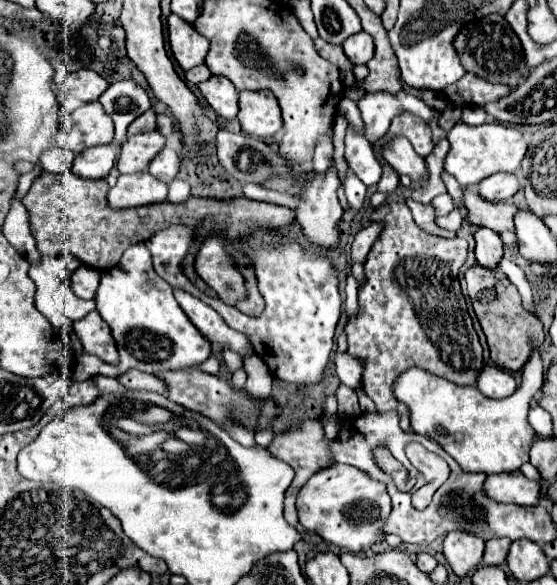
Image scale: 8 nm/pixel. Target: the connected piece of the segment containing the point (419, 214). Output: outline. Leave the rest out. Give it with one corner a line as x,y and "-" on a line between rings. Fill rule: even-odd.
408,199
406,203
408,203
408,207
412,209
414,221
416,221
416,223
418,223
418,225
420,225
424,231
428,231
428,233
432,233
432,235
448,237
448,239
456,237
455,232
440,229
440,227
434,223
436,215
432,213
432,211
434,211
434,209
432,209
432,205
422,205
422,203
416,203
416,201
412,201
412,199

